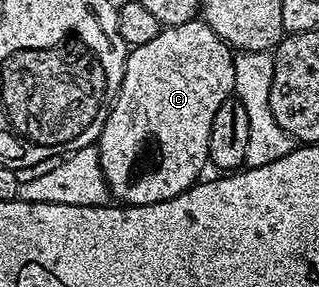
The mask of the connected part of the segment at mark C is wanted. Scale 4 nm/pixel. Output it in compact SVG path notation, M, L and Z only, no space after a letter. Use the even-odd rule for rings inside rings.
M196 17L185 25L163 27L153 40L127 53L125 73L115 104L99 134L99 164L112 200L129 207L169 201L187 191L204 174L209 160L209 129L213 117L235 89L235 55L208 23Z

